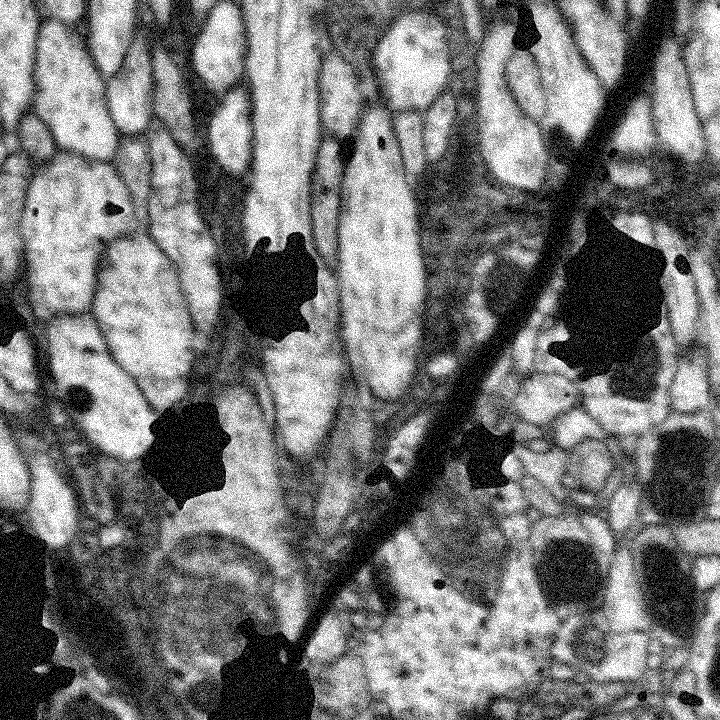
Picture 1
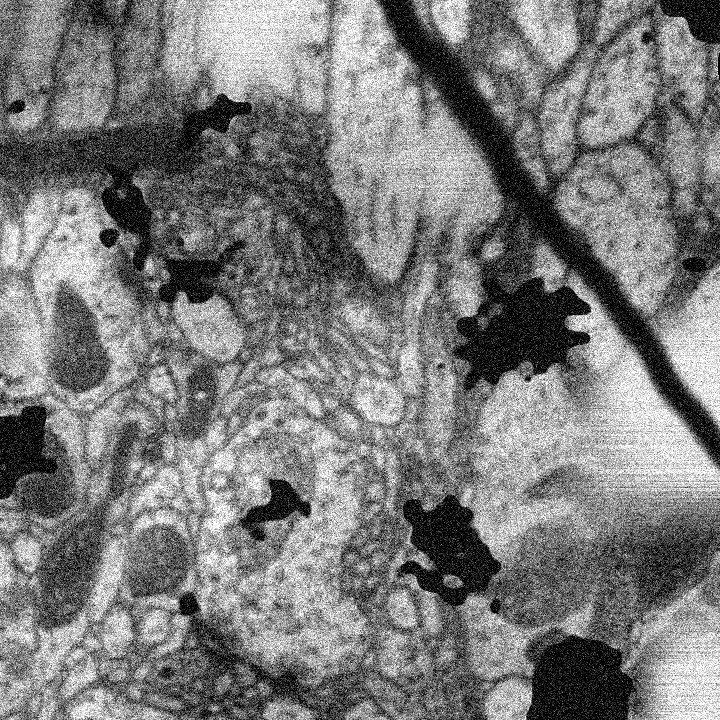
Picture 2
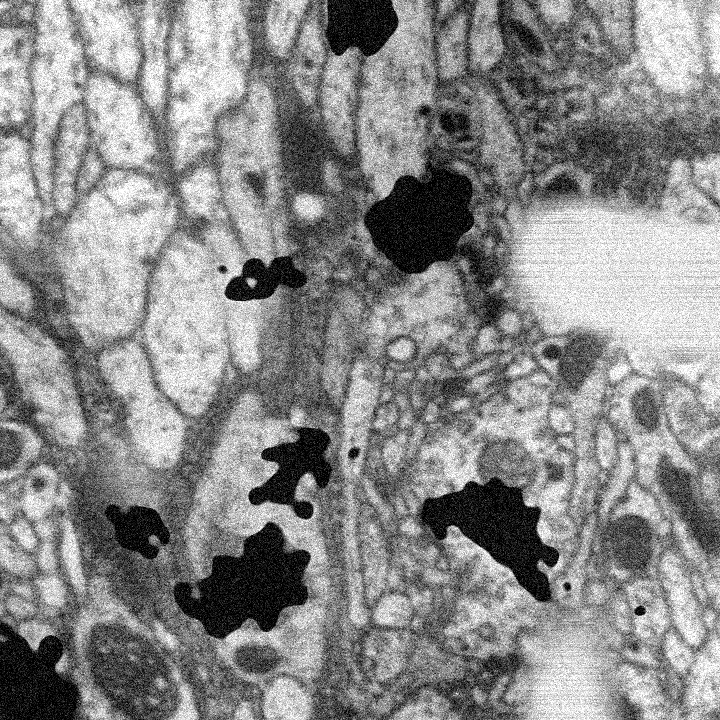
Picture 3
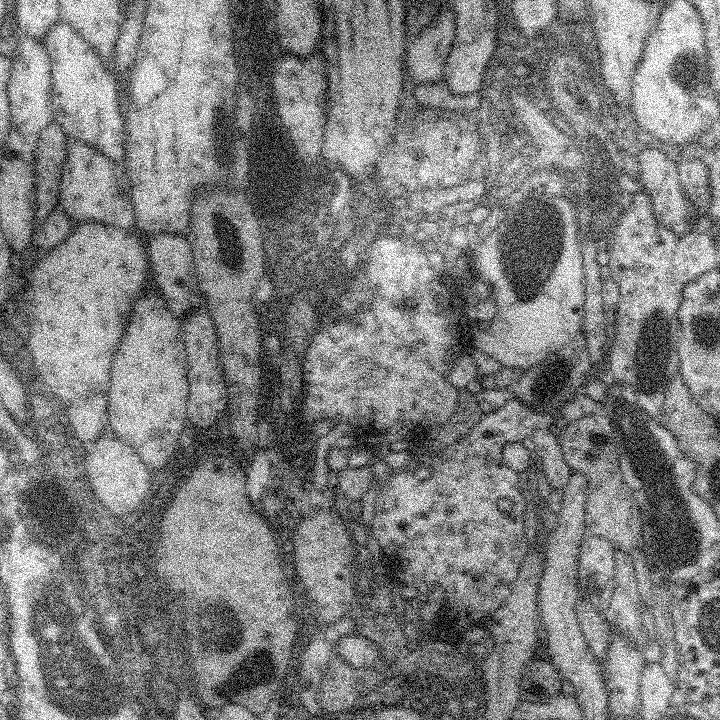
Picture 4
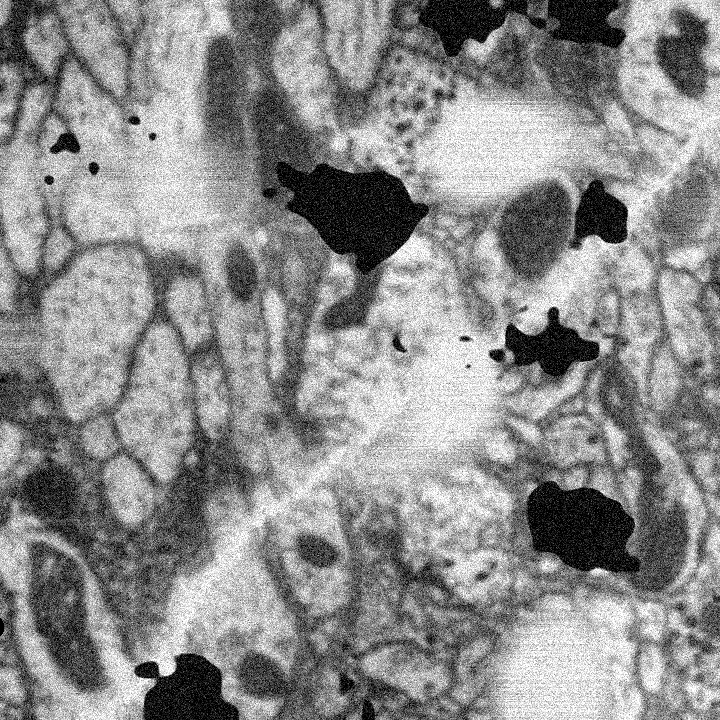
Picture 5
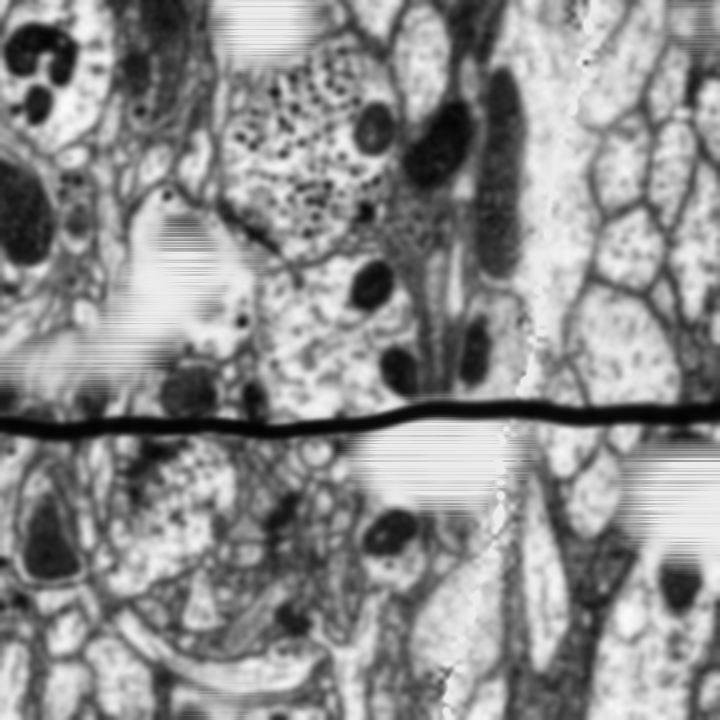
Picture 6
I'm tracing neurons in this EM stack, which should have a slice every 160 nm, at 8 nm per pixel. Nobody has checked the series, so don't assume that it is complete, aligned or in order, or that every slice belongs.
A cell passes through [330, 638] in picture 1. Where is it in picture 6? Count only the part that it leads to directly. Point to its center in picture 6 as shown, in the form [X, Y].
[288, 663]

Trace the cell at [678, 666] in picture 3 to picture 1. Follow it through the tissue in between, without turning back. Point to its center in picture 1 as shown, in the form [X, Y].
[623, 607]

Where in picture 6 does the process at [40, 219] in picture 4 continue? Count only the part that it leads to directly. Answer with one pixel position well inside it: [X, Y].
[675, 148]

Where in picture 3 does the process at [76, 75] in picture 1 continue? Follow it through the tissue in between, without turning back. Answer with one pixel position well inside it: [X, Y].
[122, 135]

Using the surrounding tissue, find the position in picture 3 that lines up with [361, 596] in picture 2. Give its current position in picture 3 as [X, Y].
[428, 594]

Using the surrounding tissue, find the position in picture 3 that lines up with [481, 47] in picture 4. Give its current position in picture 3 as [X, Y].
[510, 6]

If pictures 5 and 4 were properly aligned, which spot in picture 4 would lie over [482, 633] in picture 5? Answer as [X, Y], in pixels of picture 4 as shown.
[487, 632]

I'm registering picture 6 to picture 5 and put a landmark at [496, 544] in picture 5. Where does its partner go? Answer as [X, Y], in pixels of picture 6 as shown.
[214, 531]

